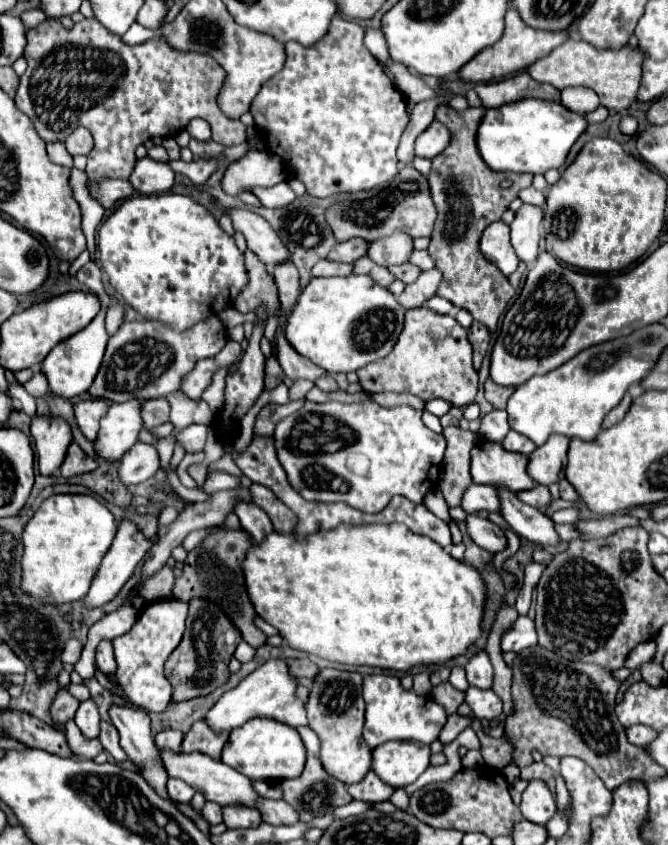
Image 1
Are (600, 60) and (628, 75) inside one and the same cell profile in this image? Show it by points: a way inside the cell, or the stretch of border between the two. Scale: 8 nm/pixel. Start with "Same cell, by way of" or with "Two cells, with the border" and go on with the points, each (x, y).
Same cell, by way of (612, 72)

